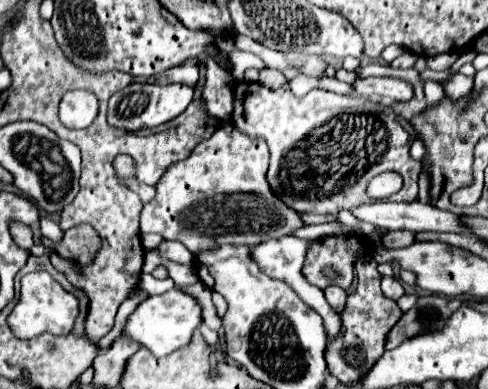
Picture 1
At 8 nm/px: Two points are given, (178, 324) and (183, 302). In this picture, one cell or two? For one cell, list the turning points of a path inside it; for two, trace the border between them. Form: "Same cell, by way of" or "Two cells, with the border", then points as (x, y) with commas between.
Same cell, by way of (190, 317)

